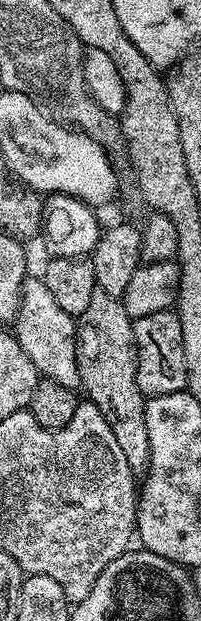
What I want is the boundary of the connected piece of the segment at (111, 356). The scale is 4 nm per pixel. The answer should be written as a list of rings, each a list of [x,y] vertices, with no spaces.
[[[96,289],[86,309],[76,315],[77,323],[77,367],[81,376],[80,387],[86,390],[88,401],[93,402],[103,412],[111,432],[115,432],[115,441],[127,456],[134,475],[144,476],[149,473],[151,444],[147,444],[147,420],[145,419],[146,395],[142,394],[137,383],[137,349],[133,346],[134,319],[127,316],[121,306],[120,298],[107,296],[107,292]]]

